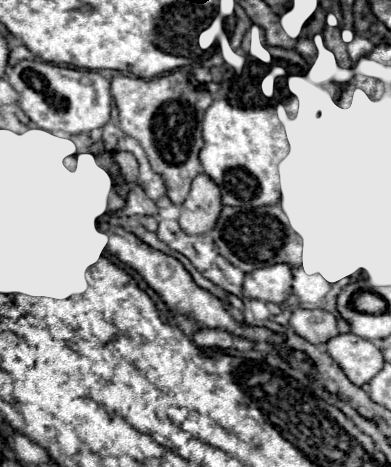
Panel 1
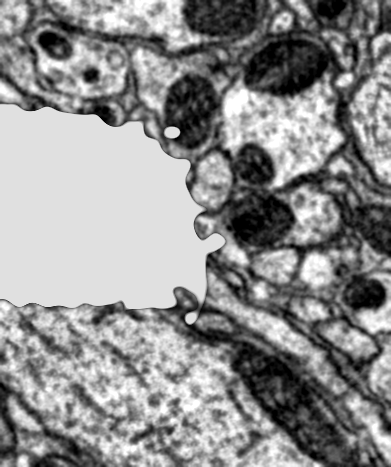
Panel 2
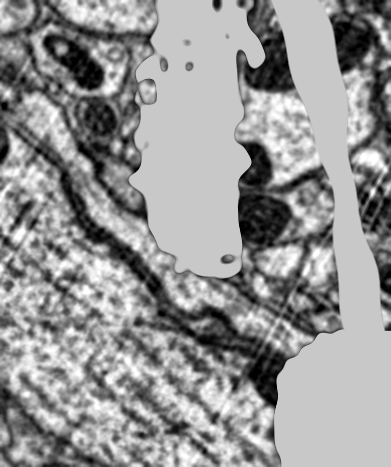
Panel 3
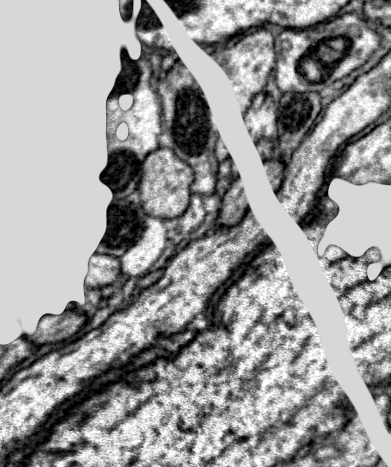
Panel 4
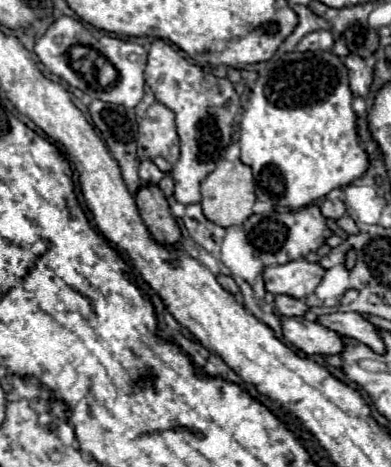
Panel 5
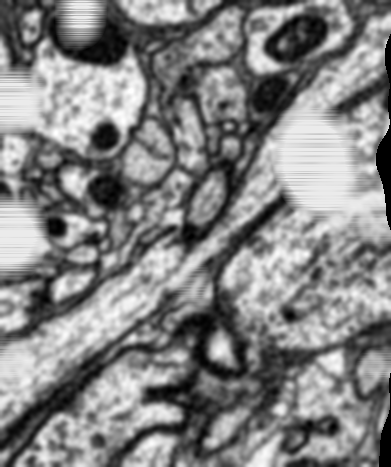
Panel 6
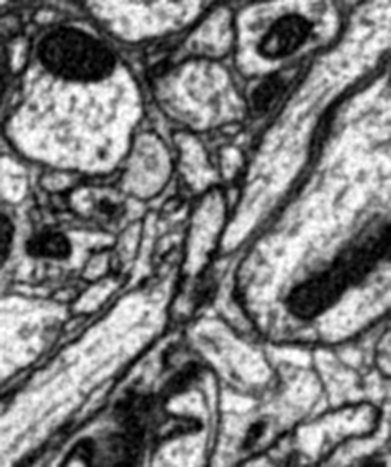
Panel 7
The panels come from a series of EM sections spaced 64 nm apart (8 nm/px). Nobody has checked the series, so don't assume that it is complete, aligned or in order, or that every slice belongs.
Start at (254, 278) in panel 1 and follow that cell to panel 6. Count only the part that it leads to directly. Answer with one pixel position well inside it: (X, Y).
(66, 230)

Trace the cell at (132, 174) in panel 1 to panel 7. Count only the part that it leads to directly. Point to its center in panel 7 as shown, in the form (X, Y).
(231, 160)

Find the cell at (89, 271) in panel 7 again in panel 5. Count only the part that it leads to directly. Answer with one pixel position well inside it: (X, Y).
(288, 305)

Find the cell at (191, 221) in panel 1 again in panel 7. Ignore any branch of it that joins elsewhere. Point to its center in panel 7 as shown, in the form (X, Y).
(146, 169)

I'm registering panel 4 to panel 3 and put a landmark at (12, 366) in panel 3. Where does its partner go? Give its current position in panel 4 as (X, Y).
(383, 355)

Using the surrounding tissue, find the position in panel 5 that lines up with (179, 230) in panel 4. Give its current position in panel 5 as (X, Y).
(206, 237)

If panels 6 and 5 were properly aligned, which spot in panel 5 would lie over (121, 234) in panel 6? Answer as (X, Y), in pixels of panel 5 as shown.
(248, 276)

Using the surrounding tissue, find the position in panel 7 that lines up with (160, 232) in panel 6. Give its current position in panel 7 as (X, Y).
(166, 244)

